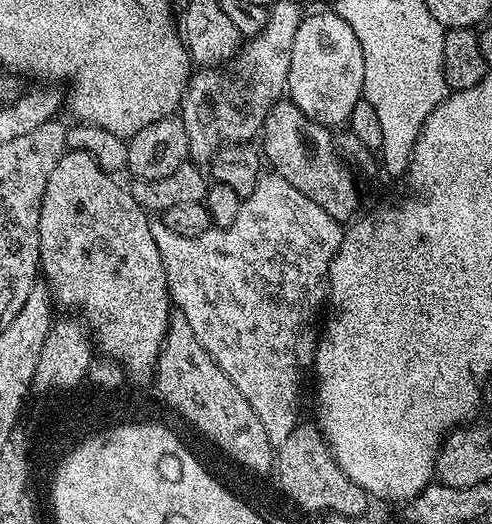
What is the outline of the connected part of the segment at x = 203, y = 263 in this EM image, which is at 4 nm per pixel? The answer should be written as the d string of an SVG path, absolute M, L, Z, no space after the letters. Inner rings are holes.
M268 173L260 178L255 194L264 195L264 199L245 198L234 225L213 227L202 237L178 237L162 221L156 221L152 223L152 236L162 257L175 310L190 321L194 337L202 341L202 349L234 381L234 389L250 401L250 409L258 413L266 437L278 445L290 437L302 419L300 386L304 383L304 370L309 370L316 358L318 324L328 298L328 266L340 245L342 231L324 209L278 174Z

